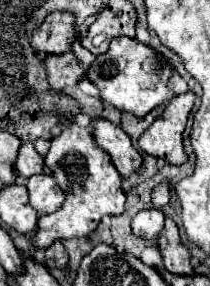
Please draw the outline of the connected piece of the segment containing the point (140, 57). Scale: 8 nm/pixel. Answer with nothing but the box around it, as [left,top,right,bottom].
[87,37,173,117]

